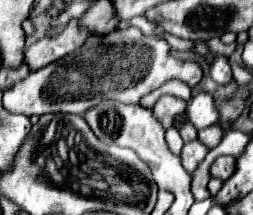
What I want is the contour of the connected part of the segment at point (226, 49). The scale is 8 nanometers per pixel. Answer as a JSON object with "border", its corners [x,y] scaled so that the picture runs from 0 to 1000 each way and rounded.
{"border":[[[838,177],[838,186],[814,186],[806,205],[814,205],[814,214],[822,214],[822,223],[846,242],[846,251],[885,251],[885,260],[909,260],[937,214],[933,191],[905,209],[877,205],[877,195],[870,195],[870,177]]]}

